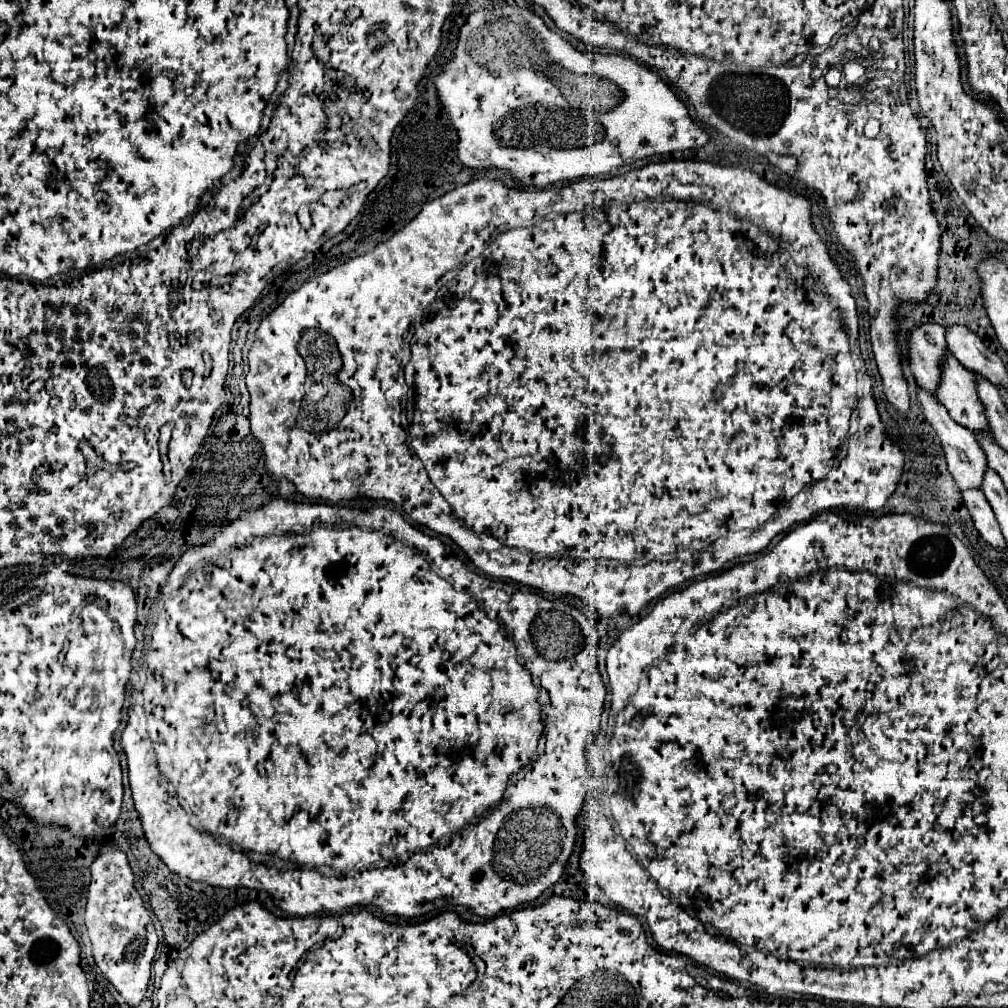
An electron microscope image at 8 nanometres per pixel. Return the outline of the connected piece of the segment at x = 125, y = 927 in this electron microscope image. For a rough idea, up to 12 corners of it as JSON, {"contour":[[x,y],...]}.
{"contour":[[126,855],[92,863],[92,957],[130,1007],[158,937]]}

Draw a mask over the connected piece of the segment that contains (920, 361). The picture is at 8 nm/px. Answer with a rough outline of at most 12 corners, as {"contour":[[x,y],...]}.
{"contour":[[924,323],[908,337],[908,365],[936,391],[944,327]]}

